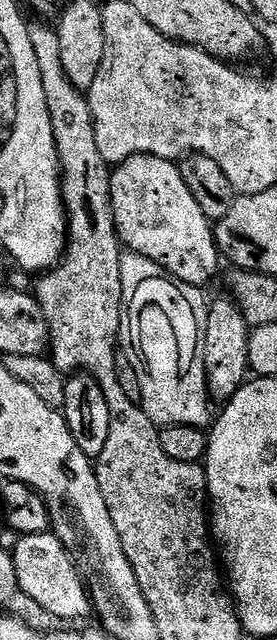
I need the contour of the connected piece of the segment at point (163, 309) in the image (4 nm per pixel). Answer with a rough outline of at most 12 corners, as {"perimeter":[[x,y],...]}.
{"perimeter":[[132,251],[120,344],[155,426],[205,429],[208,299]]}

